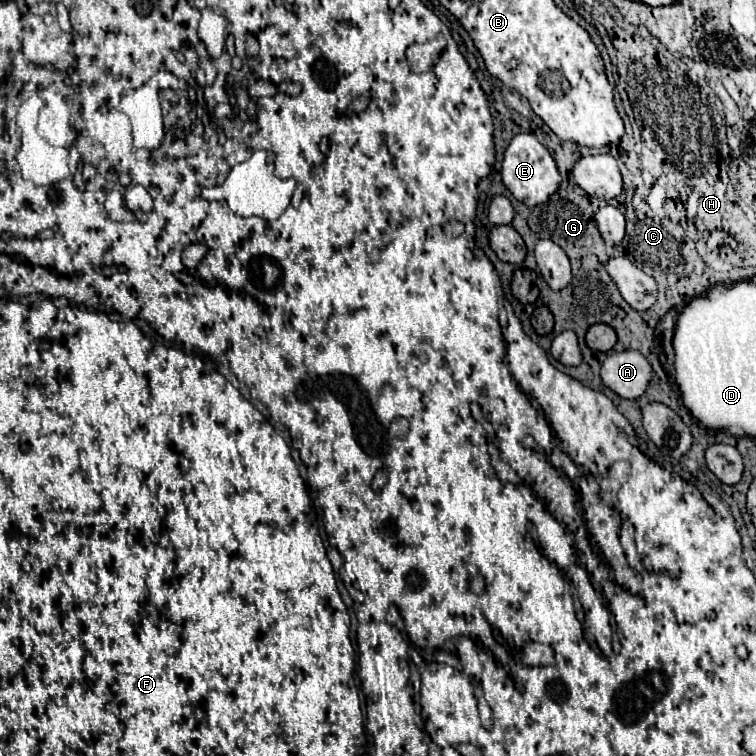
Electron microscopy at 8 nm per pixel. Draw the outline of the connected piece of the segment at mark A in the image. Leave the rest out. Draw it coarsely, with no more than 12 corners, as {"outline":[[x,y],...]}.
{"outline":[[624,350],[602,362],[600,376],[618,396],[646,392],[654,372],[642,352]]}

